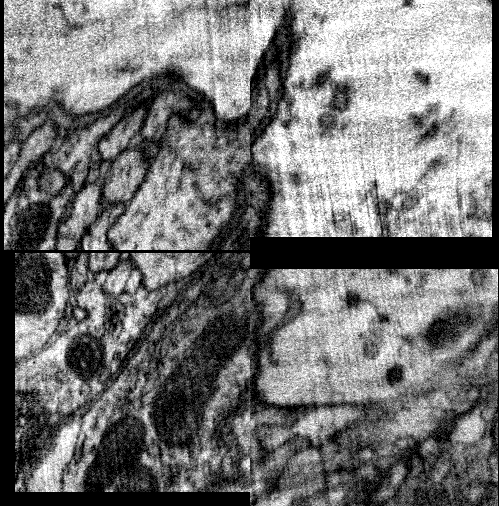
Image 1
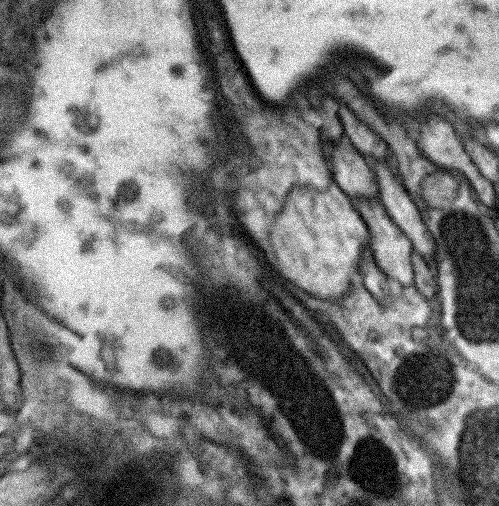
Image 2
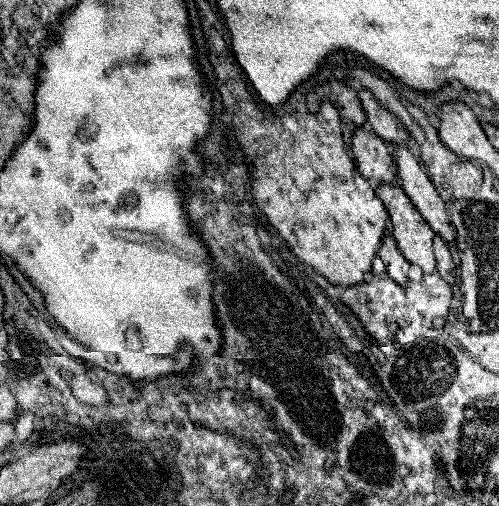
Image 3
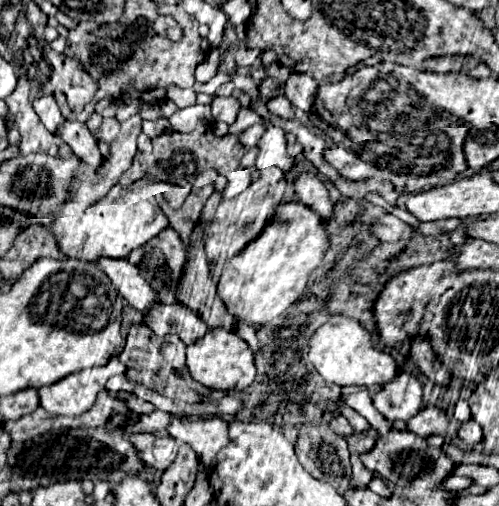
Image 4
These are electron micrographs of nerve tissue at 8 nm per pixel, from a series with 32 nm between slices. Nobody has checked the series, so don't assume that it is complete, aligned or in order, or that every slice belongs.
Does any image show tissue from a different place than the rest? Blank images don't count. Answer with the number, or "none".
4

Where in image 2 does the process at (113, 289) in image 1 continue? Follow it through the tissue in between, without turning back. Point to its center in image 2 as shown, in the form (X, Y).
(373, 280)

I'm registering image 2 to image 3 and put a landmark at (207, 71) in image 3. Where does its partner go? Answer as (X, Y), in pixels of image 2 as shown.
(207, 62)

